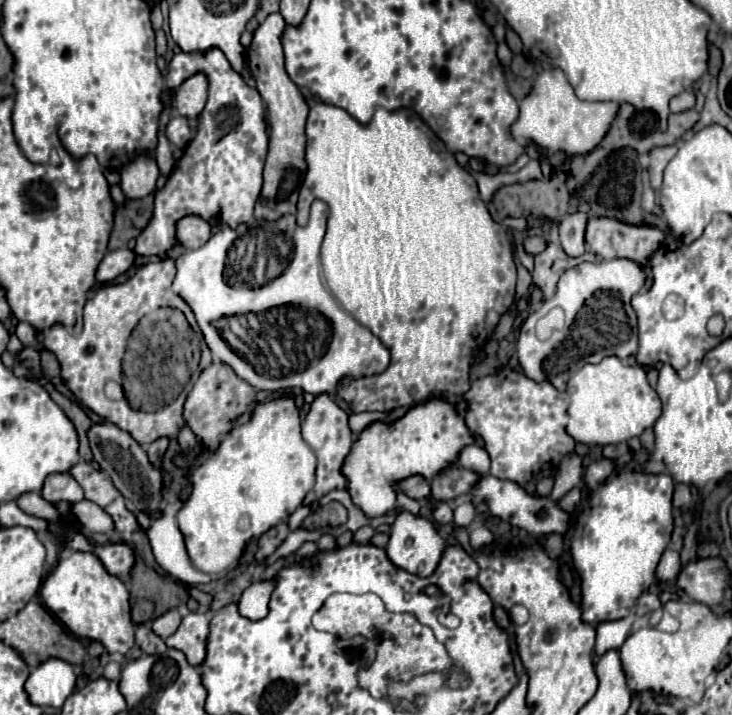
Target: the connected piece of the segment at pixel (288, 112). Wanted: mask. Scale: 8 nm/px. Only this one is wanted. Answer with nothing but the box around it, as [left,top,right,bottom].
[247,13,309,219]

